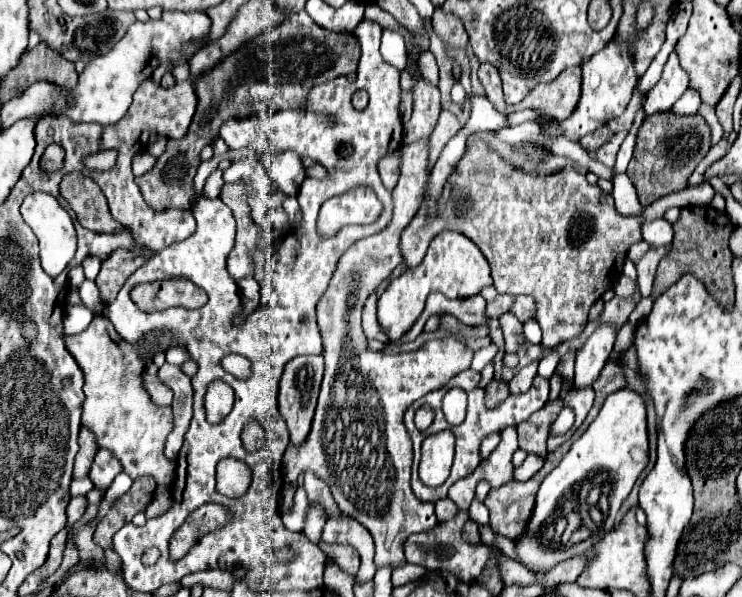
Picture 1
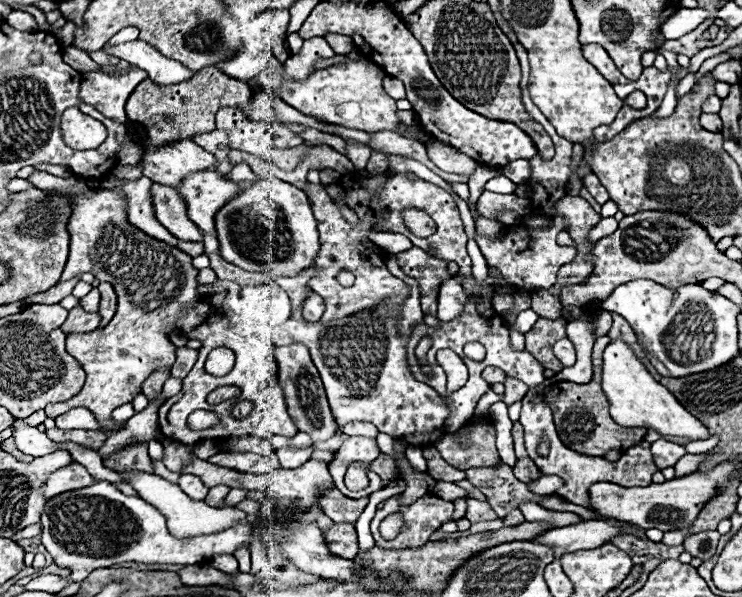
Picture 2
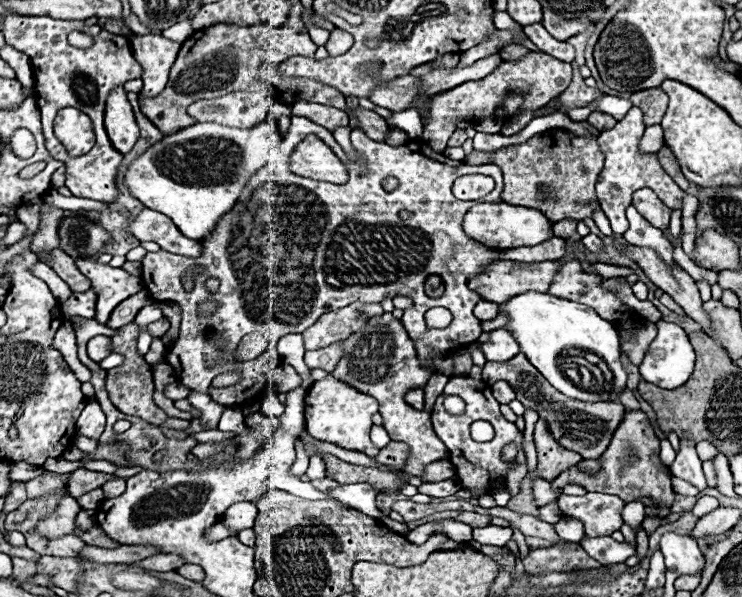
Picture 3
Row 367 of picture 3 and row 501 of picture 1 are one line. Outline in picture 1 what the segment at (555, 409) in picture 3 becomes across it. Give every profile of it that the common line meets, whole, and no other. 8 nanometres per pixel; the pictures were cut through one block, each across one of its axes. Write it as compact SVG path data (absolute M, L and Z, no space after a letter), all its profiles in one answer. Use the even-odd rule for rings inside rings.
M572 440L564 442L564 444L558 446L554 452L548 452L546 464L544 464L544 466L540 468L540 472L536 472L530 480L526 480L526 482L508 482L508 484L504 484L504 486L500 486L500 488L488 492L484 504L486 504L488 510L490 510L490 524L492 524L494 532L504 534L504 536L508 536L508 538L512 538L512 540L518 538L518 536L524 532L524 522L528 522L528 514L532 512L532 502L534 502L534 498L536 498L536 490L538 490L540 482L542 482L544 476L562 460L562 456L570 450L570 446L572 446Z

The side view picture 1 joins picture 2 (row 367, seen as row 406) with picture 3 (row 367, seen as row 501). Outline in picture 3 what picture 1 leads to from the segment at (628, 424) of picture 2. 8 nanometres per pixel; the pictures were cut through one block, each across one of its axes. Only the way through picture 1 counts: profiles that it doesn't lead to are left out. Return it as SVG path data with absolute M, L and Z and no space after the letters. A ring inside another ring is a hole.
M526 292L526 294L518 294L516 298L500 304L500 310L508 312L510 322L506 324L506 330L516 336L520 350L528 356L528 360L538 368L538 372L558 392L566 394L568 398L582 400L582 402L608 402L608 400L612 400L614 394L620 396L624 392L628 374L620 362L620 336L618 336L616 328L608 320L600 318L592 308L588 308L580 302L550 296L548 292ZM570 348L580 348L580 350L598 354L614 374L612 388L594 394L594 392L588 392L588 390L572 384L572 380L568 380L568 376L558 366L560 352L570 350Z

